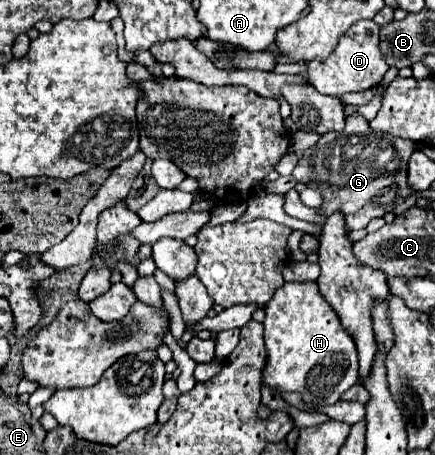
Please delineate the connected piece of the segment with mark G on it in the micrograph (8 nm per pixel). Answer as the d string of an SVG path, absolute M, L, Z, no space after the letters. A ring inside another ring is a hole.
M360 114L348 116L343 132L336 134L330 132L322 136L312 148L304 150L304 156L300 158L298 166L294 168L294 178L302 184L310 184L312 180L318 180L318 190L322 192L322 206L320 208L306 208L298 196L296 190L288 190L284 194L284 212L292 218L324 226L328 216L334 212L340 212L346 222L346 230L362 230L368 226L368 222L376 216L384 216L386 212L394 210L398 204L406 200L406 196L412 192L406 184L406 168L408 168L408 158L414 152L414 142L404 140L392 134L378 134L371 130L368 120ZM352 136L356 136L358 144L362 144L362 136L368 136L370 142L364 142L364 148L358 148L358 156L368 156L368 158L344 158L344 148L346 144L352 142Z

